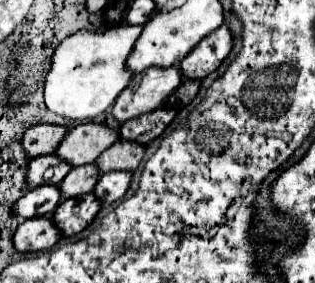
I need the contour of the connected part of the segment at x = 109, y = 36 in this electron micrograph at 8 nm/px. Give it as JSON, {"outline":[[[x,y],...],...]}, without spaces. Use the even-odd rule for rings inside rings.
{"outline":[[[110,25],[94,32],[78,32],[62,40],[54,52],[52,66],[46,76],[46,106],[70,120],[92,120],[104,114],[132,80],[132,72],[126,70],[124,62],[132,52],[132,46],[140,32],[142,26]]]}

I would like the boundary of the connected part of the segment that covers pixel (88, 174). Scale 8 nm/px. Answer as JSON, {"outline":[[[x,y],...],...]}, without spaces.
{"outline":[[[86,164],[72,168],[70,174],[60,182],[60,194],[62,198],[78,198],[82,194],[90,194],[100,178],[100,172],[96,164]]]}

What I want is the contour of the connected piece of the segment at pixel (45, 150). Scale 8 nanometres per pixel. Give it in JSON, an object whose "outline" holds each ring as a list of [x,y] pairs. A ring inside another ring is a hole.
{"outline":[[[46,124],[30,126],[30,128],[24,132],[22,148],[26,150],[26,156],[28,156],[28,158],[54,154],[54,150],[58,148],[58,144],[60,144],[62,138],[66,136],[66,132],[68,132],[68,130],[66,130],[64,126],[46,126]]]}

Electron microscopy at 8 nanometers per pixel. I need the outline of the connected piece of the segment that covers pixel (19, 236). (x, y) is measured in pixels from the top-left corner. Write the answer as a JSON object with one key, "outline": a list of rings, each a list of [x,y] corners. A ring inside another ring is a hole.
{"outline":[[[40,216],[40,218],[30,218],[24,220],[16,234],[14,234],[14,248],[22,254],[30,252],[40,252],[52,248],[60,238],[58,228],[54,226],[50,216]]]}

